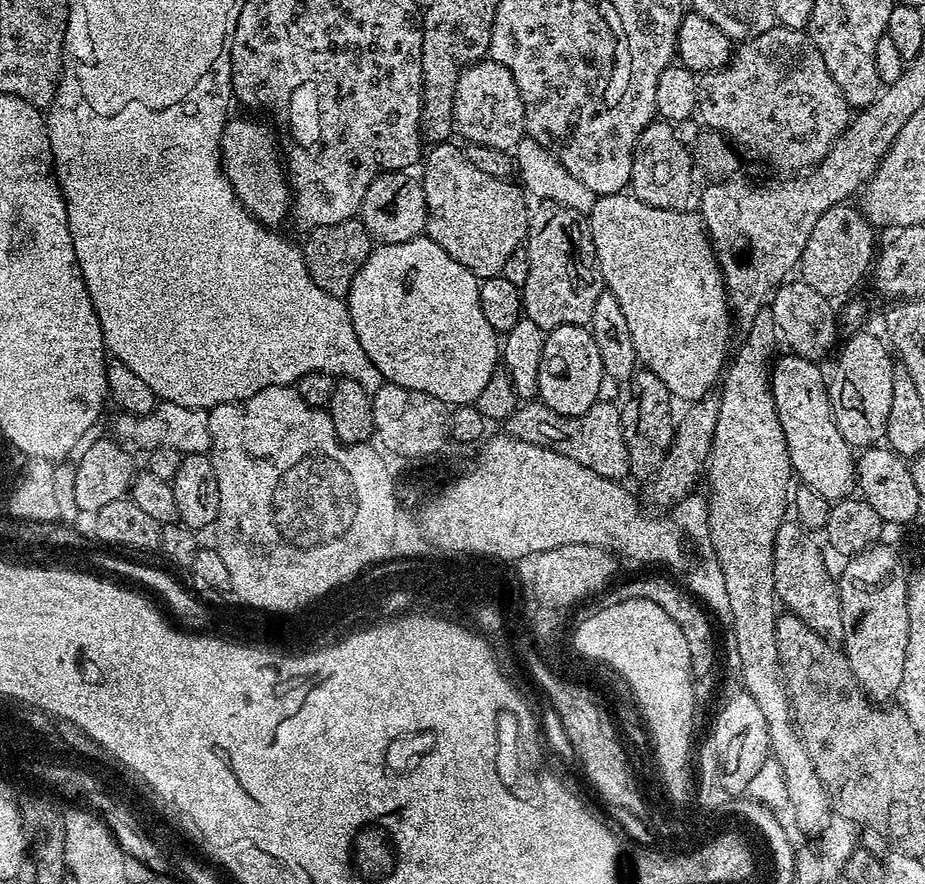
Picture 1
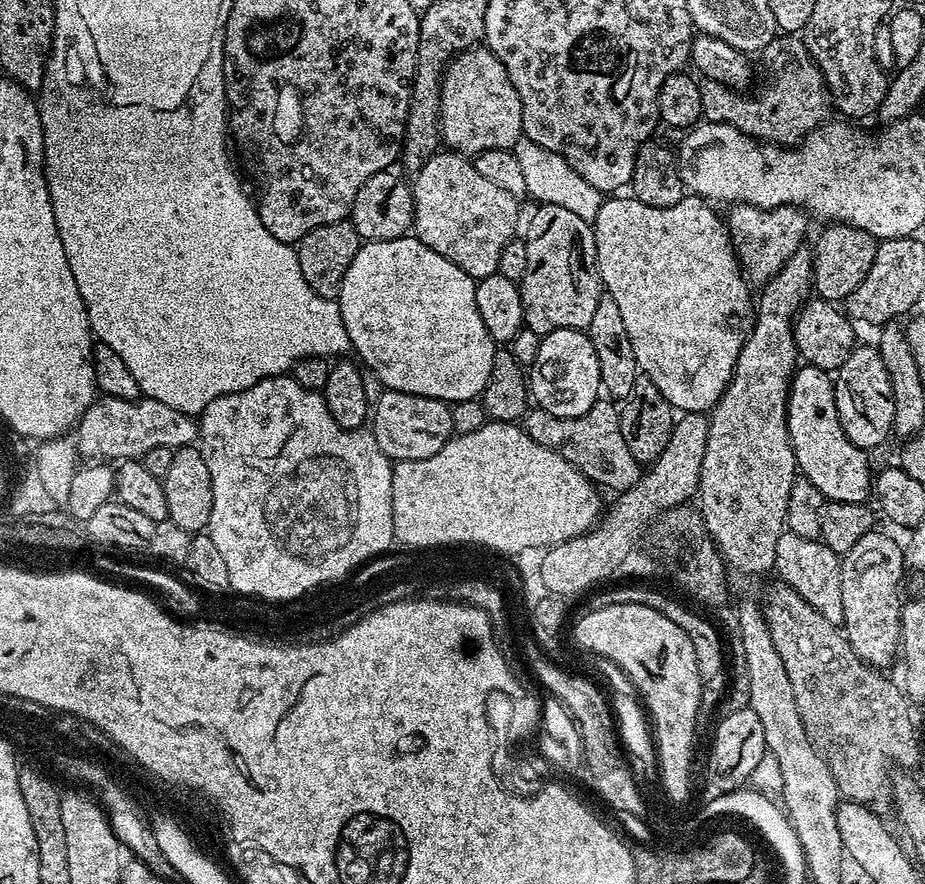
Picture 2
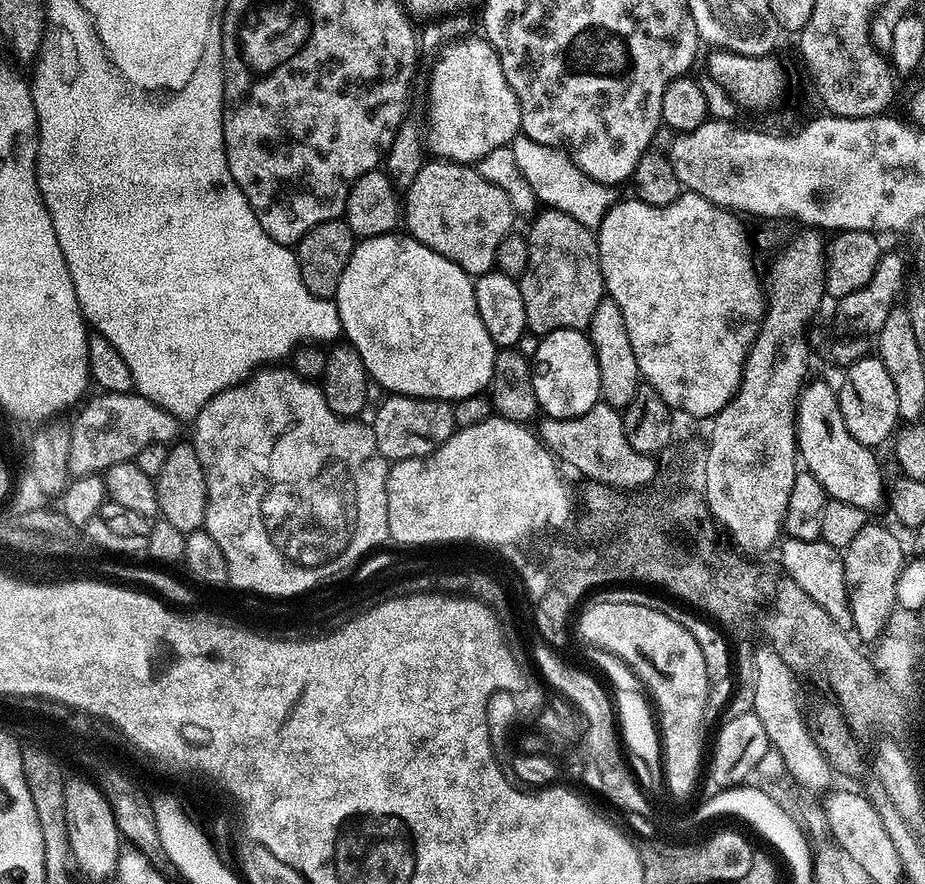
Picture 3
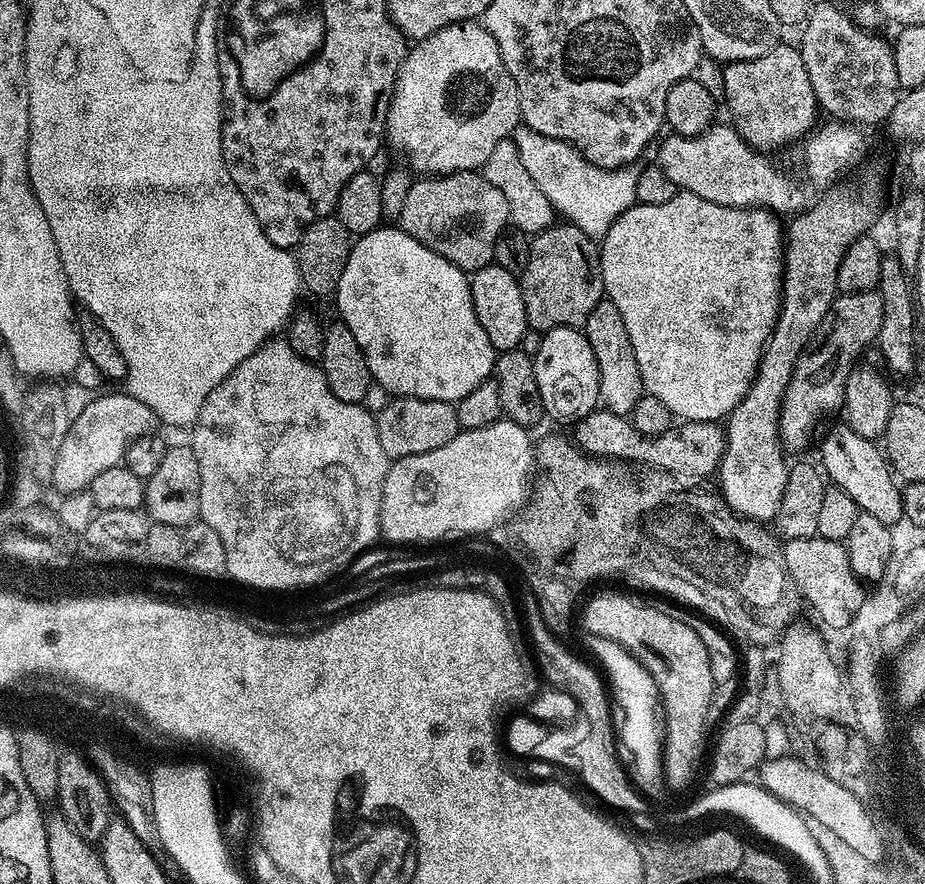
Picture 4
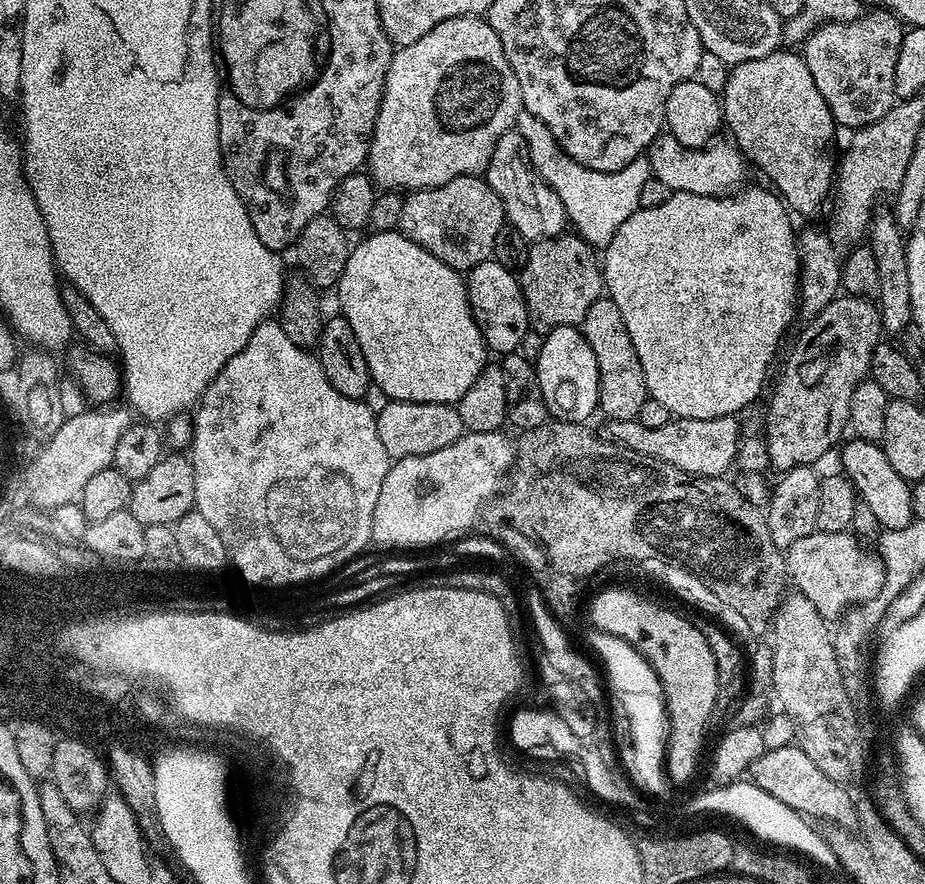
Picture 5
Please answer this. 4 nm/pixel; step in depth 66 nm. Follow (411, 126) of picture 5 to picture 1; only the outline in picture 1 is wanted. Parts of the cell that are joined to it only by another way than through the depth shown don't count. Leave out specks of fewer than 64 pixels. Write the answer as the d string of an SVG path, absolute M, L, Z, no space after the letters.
M485 58L468 65L463 69L456 83L454 98L452 99L452 122L457 133L465 136L468 144L481 144L482 146L494 146L498 150L507 152L515 149L518 141L525 139L524 131L524 103L518 94L518 86L506 70L497 60Z

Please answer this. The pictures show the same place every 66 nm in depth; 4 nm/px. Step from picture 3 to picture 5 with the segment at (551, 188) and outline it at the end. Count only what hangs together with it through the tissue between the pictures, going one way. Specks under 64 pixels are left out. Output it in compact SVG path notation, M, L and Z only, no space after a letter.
M522 110L516 119L515 131L526 142L530 150L530 162L538 174L552 187L554 194L562 198L568 224L576 227L573 229L593 249L608 248L614 234L618 234L618 226L622 226L622 222L626 222L626 218L630 218L630 214L641 207L638 197L643 184L650 178L647 159L635 160L622 166L622 170L613 172L590 170L562 150L554 134L546 130L546 122L542 122L542 118L534 118L534 114Z

